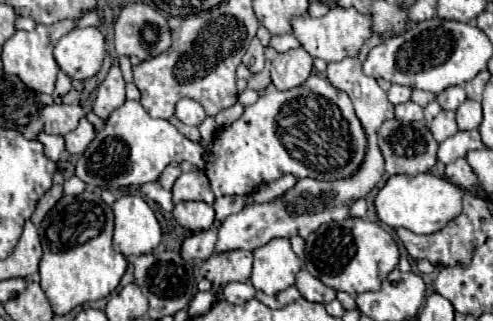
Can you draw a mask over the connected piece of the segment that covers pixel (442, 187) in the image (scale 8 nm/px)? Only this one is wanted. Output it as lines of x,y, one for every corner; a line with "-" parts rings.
423,172
417,176
391,176
385,186
375,196
375,210
383,224
391,228
407,228
413,234
433,234
445,228
453,216
461,214
463,190
445,180
443,176
433,176
431,172

